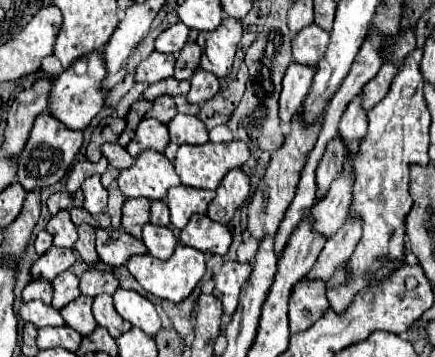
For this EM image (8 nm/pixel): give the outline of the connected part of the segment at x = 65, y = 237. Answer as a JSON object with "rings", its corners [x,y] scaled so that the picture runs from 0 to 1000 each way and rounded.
{"rings":[[[136,591],[117,619],[108,625],[108,647],[122,658],[126,692],[154,692],[168,697],[177,675],[177,636],[163,625],[159,591]]]}

